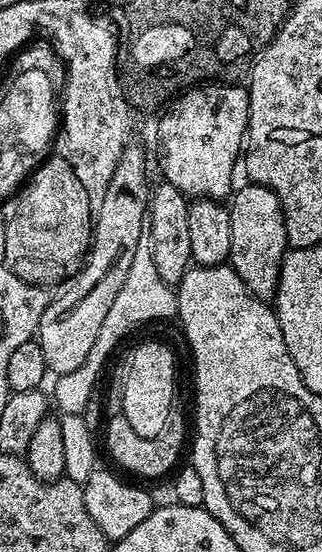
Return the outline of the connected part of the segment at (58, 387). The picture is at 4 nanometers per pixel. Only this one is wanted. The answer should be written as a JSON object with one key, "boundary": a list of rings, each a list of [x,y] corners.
{"boundary":[[[145,232],[137,244],[137,252],[133,252],[133,264],[129,264],[129,273],[125,276],[125,284],[121,284],[121,292],[117,292],[117,297],[113,299],[109,313],[106,314],[105,320],[101,324],[101,332],[97,332],[97,340],[93,344],[93,349],[90,350],[89,356],[85,356],[85,364],[81,364],[81,368],[77,368],[77,372],[61,374],[54,379],[55,406],[60,410],[58,413],[60,415],[71,414],[67,419],[64,417],[61,422],[61,436],[65,440],[66,477],[82,484],[97,468],[95,438],[91,435],[86,420],[78,418],[75,414],[86,412],[87,405],[90,404],[91,397],[95,394],[95,385],[98,384],[99,377],[103,374],[103,365],[106,364],[107,357],[114,352],[115,345],[130,330],[135,330],[138,326],[145,325],[146,322],[159,322],[162,318],[174,319],[176,314],[176,291],[167,286],[165,280],[161,280],[161,276],[158,275],[157,268],[153,264],[151,236],[150,233]]]}

